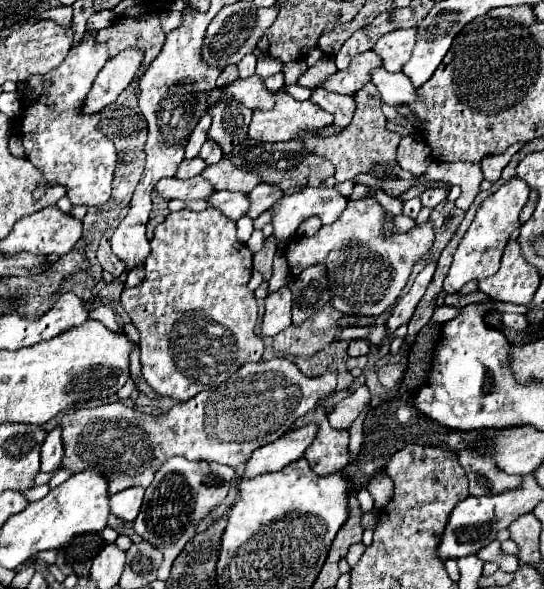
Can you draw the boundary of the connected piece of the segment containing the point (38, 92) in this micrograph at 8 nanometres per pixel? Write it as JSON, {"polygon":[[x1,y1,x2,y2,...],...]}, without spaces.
{"polygon":[[86,30,82,40,68,52,66,60,52,68,46,74,34,74,26,80,24,88,18,90,22,94,22,112,20,112,20,138,26,150,26,158,42,172,46,184,60,184,66,188,66,196,74,206,102,206,110,198,112,174,118,162,118,152,100,130,100,112,84,114,84,100,90,92,90,86,96,74,104,68,108,60,106,42,98,42,94,30]]}

